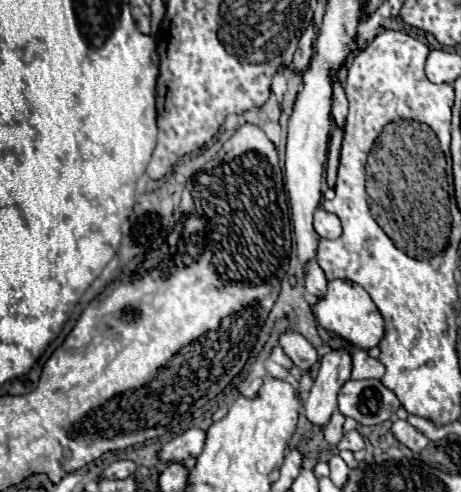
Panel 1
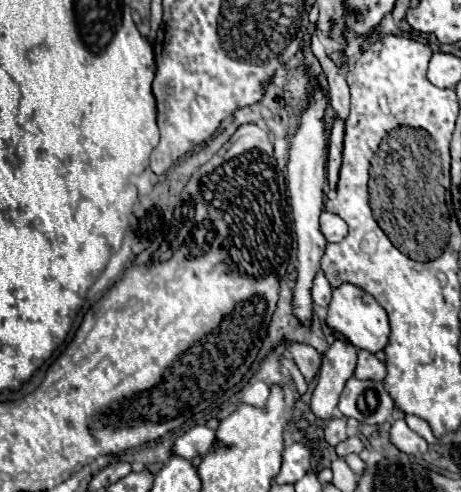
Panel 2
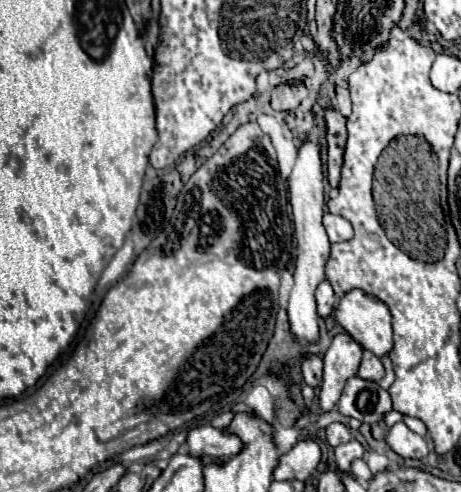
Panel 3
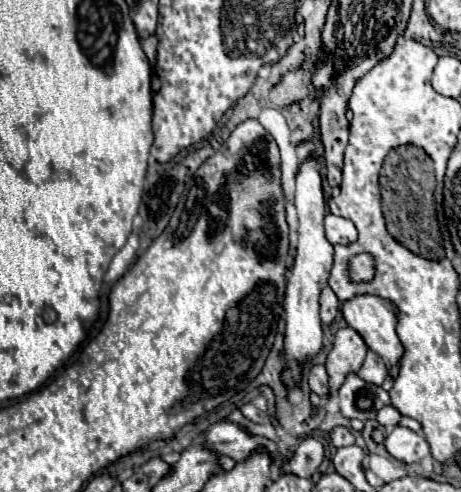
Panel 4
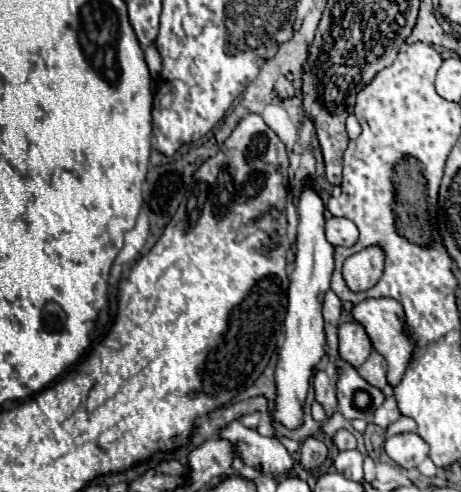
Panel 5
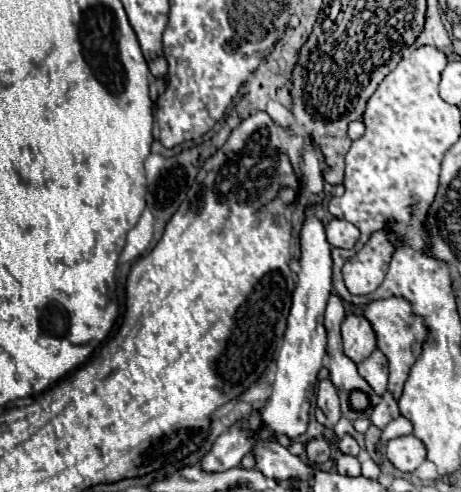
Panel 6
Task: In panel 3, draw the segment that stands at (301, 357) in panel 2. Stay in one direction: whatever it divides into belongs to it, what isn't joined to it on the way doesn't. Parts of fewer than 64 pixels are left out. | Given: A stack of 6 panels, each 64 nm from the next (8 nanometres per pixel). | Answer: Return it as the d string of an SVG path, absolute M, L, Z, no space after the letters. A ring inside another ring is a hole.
M310 356L302 362L302 372L304 372L304 380L308 386L318 388L320 380L322 380L322 360L316 356Z

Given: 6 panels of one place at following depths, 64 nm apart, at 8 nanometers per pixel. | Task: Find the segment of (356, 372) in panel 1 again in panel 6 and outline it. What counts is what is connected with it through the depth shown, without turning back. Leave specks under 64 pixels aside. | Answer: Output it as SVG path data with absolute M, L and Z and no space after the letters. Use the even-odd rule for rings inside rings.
M374 350L364 362L358 364L360 376L372 386L372 390L382 396L388 386L388 362L380 350Z

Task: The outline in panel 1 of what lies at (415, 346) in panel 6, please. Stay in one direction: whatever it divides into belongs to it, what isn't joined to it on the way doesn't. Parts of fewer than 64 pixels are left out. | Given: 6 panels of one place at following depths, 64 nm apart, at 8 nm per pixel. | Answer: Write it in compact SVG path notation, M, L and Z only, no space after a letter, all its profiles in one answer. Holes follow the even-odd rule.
M350 280L328 282L328 294L326 298L314 304L314 314L322 328L334 334L340 334L352 346L362 350L376 348L380 344L380 336L384 336L384 318L380 316L380 310L376 308L376 304L372 304L372 298L368 296L368 292L364 292L364 288L360 288Z

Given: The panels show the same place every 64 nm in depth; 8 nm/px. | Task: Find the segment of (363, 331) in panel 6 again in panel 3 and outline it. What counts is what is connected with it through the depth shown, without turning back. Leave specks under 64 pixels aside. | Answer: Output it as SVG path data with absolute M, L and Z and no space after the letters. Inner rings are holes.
M340 332L334 336L332 346L324 356L324 380L320 386L318 402L324 412L328 412L340 398L342 388L348 378L358 372L362 360L362 348L348 336L348 332Z

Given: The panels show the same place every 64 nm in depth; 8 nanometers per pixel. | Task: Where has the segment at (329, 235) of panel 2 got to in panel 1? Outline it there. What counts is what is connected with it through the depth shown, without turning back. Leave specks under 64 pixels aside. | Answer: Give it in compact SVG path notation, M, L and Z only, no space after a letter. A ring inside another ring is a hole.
M318 208L314 214L314 228L322 238L336 240L342 236L342 222L336 214L326 212L324 208Z

